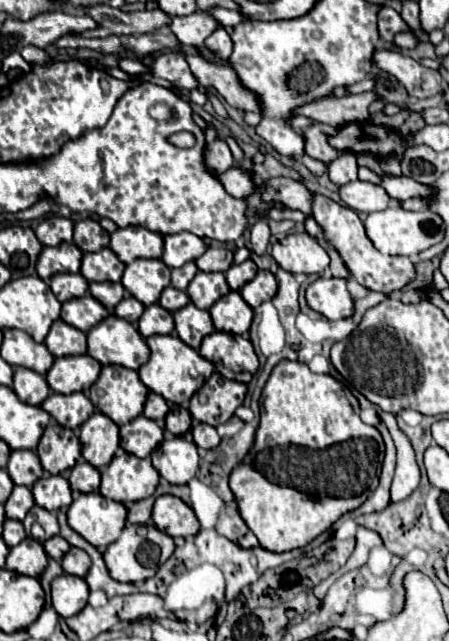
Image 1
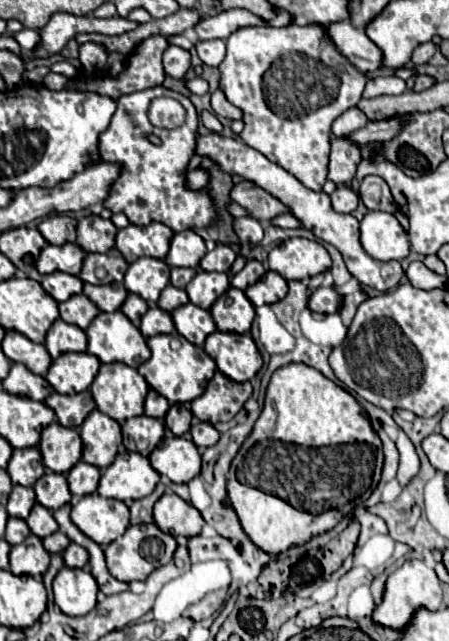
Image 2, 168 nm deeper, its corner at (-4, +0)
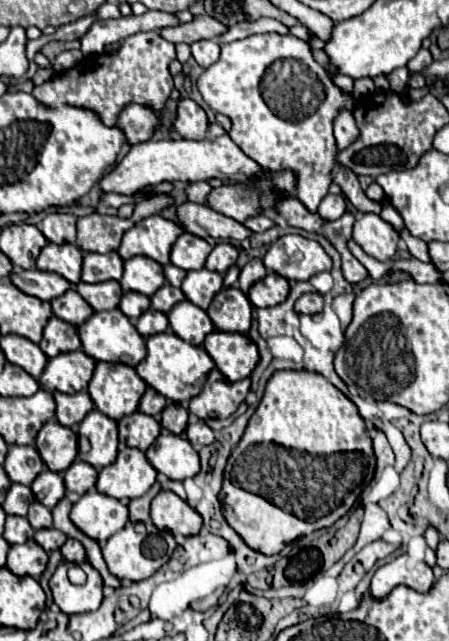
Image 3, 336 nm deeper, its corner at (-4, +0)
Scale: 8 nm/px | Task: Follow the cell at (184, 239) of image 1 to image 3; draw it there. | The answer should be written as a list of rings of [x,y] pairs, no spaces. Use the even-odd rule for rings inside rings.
[[[185,231],[171,249],[171,263],[185,271],[201,269],[209,253],[211,253],[211,245],[205,239]]]

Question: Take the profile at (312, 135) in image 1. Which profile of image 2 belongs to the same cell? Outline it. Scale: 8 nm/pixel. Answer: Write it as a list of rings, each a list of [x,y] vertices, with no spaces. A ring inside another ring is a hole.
[[[333,137],[329,155],[329,179],[333,183],[349,183],[361,161],[359,147],[349,137]]]

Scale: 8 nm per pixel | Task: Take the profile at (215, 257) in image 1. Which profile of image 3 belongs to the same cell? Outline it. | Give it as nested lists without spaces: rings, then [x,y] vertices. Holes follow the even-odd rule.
[[[217,243],[215,249],[209,253],[209,257],[205,261],[205,267],[209,271],[217,271],[217,273],[223,275],[231,265],[235,265],[237,257],[239,257],[239,253],[237,253],[237,249],[233,245]]]

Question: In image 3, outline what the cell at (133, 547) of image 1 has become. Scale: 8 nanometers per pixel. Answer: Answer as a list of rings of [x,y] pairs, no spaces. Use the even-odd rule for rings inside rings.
[[[129,521],[121,531],[117,531],[115,535],[111,535],[107,539],[107,543],[103,545],[103,557],[105,557],[105,563],[107,563],[109,571],[117,579],[143,581],[143,579],[151,577],[159,567],[163,567],[169,561],[175,547],[177,547],[177,543],[175,543],[175,539],[173,539],[173,535],[169,531],[153,529],[151,533],[149,531],[139,533],[135,529],[135,525]]]

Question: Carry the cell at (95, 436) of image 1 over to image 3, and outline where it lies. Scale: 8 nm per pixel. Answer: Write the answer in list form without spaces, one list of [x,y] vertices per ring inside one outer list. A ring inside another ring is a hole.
[[[93,409],[79,423],[79,459],[95,469],[107,467],[117,457],[117,423]]]

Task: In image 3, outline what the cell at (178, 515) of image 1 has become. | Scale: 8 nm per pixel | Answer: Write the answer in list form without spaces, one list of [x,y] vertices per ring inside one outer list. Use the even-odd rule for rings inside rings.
[[[161,491],[151,501],[151,519],[157,529],[169,529],[173,535],[197,535],[203,525],[201,515],[173,491]]]

